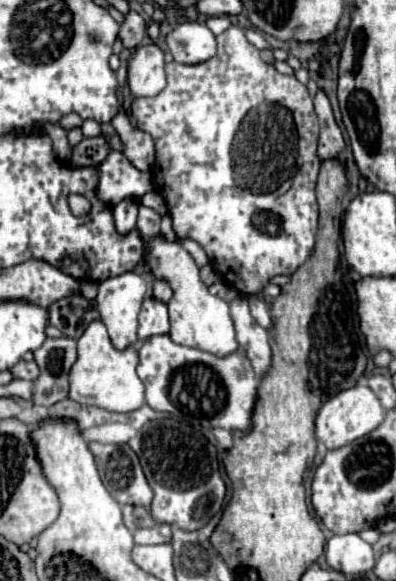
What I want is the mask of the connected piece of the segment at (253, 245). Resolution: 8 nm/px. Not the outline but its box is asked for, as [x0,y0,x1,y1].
[130,26,320,298]

